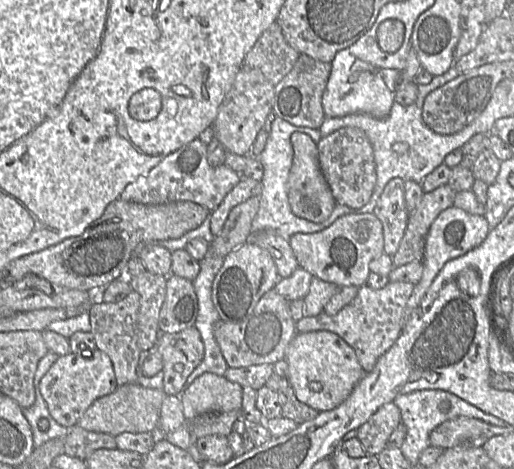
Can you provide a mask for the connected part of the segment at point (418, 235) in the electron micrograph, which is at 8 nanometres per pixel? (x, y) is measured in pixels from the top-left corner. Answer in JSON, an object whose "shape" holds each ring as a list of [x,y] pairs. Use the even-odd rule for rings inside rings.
{"shape":[[[447,184],[423,193],[416,208],[409,213],[406,230],[397,252],[392,256],[394,267],[414,261],[423,262],[429,228],[443,210],[453,206],[456,193]]]}

